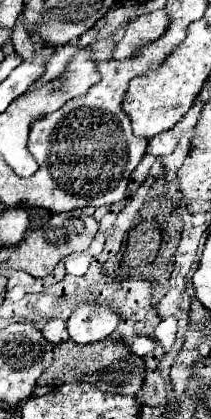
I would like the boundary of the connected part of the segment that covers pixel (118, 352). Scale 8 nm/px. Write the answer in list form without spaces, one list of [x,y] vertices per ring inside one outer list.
[[[107,337],[103,341],[95,343],[75,343],[75,341],[65,341],[53,347],[53,363],[41,373],[37,379],[37,385],[65,385],[65,383],[93,383],[101,391],[109,393],[119,393],[119,395],[137,395],[139,389],[143,387],[145,379],[145,361],[143,357],[137,357],[127,349],[127,345],[121,339]]]

